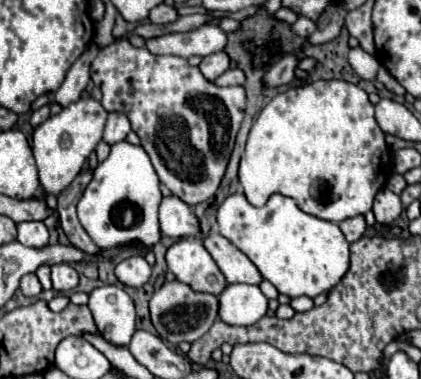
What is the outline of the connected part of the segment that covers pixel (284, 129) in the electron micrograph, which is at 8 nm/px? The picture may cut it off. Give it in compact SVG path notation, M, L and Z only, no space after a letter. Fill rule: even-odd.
M318 79L276 95L254 121L246 141L244 157L240 161L240 185L246 199L254 207L262 207L270 195L282 193L286 197L292 197L304 213L334 223L370 211L374 195L386 185L390 173L392 153L384 141L382 129L374 119L374 105L368 101L366 91L362 91L354 83L340 79ZM314 183L318 183L320 187L318 193L312 193Z

